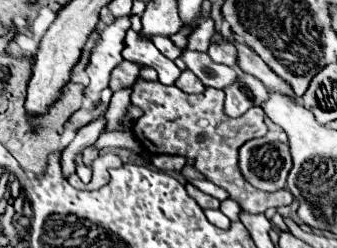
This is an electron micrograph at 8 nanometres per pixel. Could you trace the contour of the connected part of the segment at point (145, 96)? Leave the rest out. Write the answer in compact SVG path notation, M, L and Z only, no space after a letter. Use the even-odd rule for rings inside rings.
M139 79L133 85L133 95L131 103L141 107L145 113L137 123L133 125L135 137L141 141L141 145L153 153L153 155L185 155L193 157L197 169L215 185L227 189L229 197L241 205L241 209L249 213L265 213L269 207L279 207L279 205L291 205L295 197L289 191L277 191L277 193L265 193L251 183L247 183L239 171L237 165L237 153L239 147L249 141L249 139L259 138L266 135L268 128L264 123L265 113L259 106L253 106L251 109L237 119L230 119L223 113L225 101L224 91L219 89L205 89L201 95L187 95L175 85L163 85L159 81L143 81ZM226 121L230 127L237 128L238 133L233 139L223 139L215 133L215 125ZM179 129L187 129L189 137L193 139L179 139L175 133ZM183 147L183 151L181 151Z

